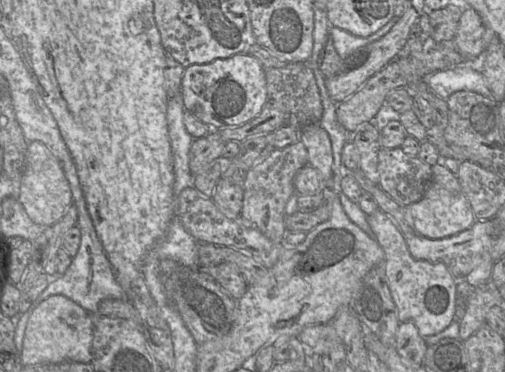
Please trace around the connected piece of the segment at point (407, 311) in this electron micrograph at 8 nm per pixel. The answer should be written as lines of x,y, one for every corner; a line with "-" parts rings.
378,209
367,215
375,240
382,247
385,273
400,322
413,323
424,338
435,335
454,320
456,280
443,263
419,260
410,254
404,235
385,212

